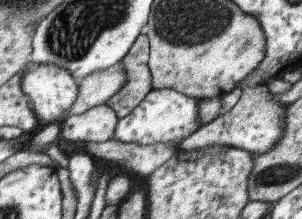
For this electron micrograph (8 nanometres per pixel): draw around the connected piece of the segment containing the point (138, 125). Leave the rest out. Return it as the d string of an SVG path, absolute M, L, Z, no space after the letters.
M152 89L128 115L119 118L113 139L124 143L137 143L141 146L153 143L174 142L177 145L177 149L180 149L178 143L200 129L200 125L197 124L198 120L199 107L197 106L196 98L188 97L176 90Z

